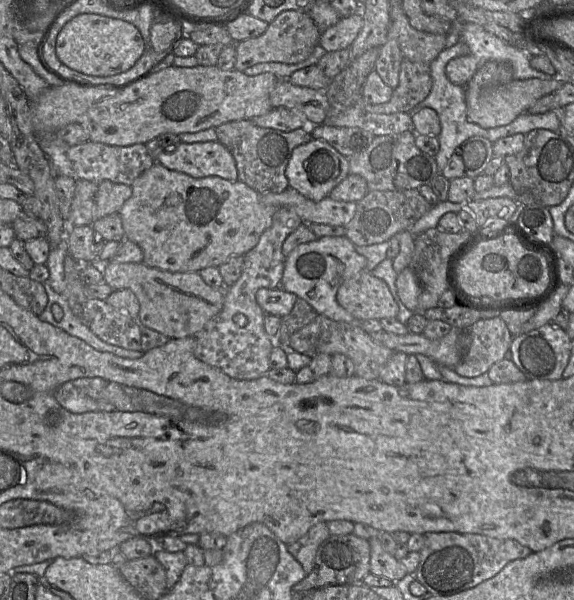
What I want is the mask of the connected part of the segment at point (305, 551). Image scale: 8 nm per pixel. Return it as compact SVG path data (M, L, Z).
M321 521L313 525L297 541L287 544L288 551L301 564L306 575L312 571L318 547L330 535L327 522Z

